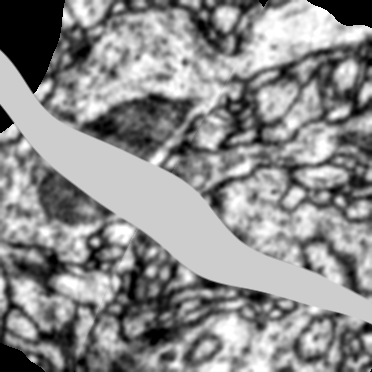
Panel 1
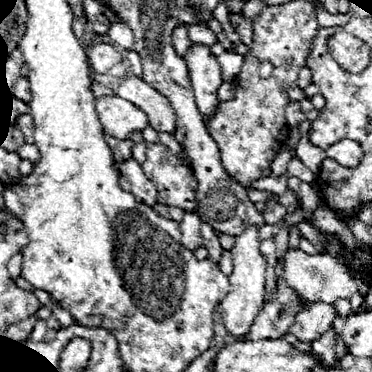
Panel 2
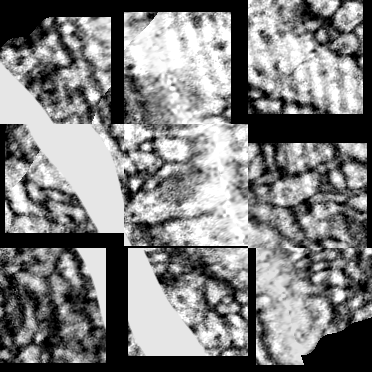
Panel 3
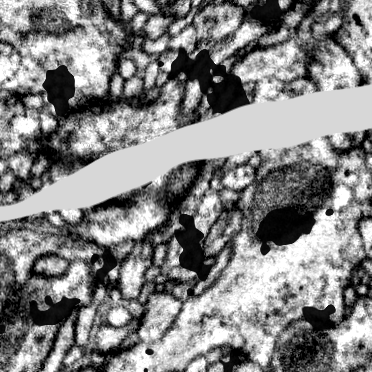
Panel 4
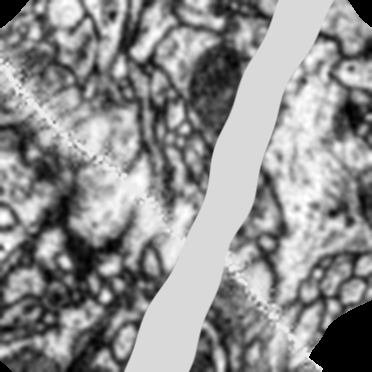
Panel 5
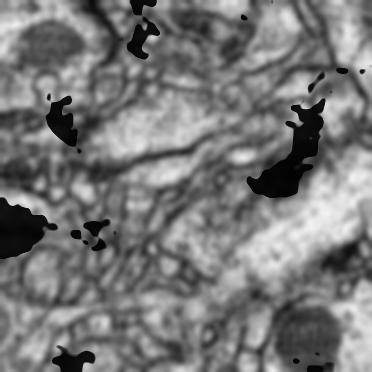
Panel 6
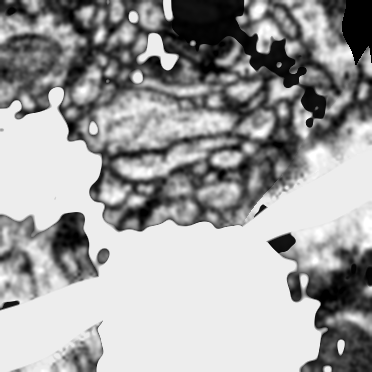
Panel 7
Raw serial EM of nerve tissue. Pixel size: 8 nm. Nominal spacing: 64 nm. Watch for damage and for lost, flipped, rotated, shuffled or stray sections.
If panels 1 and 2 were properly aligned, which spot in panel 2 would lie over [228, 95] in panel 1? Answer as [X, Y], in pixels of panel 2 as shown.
[130, 167]

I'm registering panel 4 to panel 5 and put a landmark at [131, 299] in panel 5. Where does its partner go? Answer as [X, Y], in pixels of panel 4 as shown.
[80, 252]

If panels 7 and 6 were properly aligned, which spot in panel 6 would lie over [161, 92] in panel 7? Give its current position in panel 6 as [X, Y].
[184, 89]

